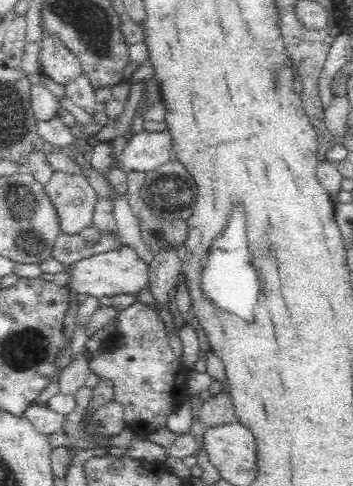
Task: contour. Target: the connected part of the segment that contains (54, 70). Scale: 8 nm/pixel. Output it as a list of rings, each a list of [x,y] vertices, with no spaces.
[[[43,30],[39,44],[42,48],[40,63],[43,76],[65,87],[70,80],[83,75],[80,60],[58,38]]]

